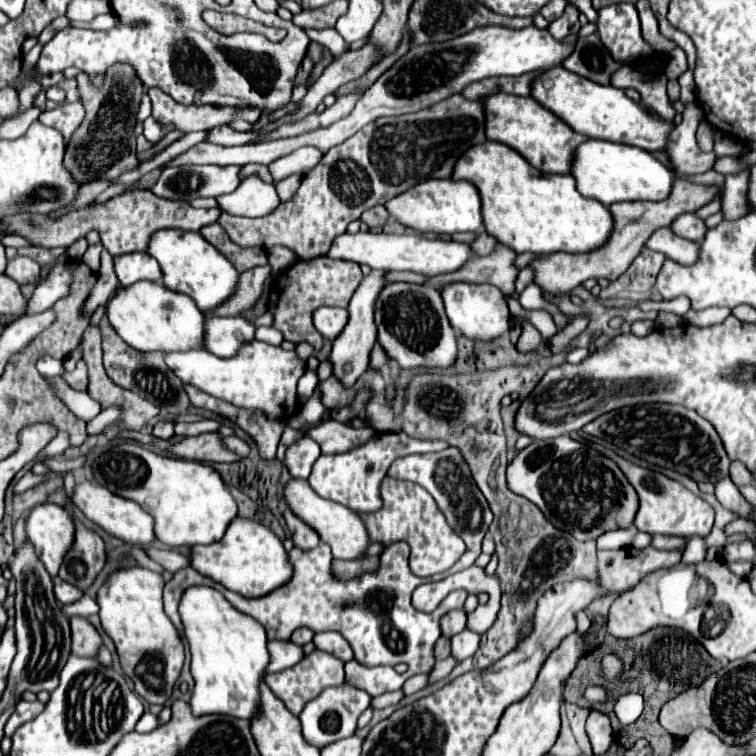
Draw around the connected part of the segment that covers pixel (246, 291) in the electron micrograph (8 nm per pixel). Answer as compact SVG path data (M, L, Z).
M255 267L249 269L245 273L241 273L239 281L237 281L237 291L235 295L231 295L225 303L221 303L219 307L215 307L213 311L207 311L207 317L235 317L241 311L249 309L261 295L263 289L263 281L265 277L271 273L271 267Z

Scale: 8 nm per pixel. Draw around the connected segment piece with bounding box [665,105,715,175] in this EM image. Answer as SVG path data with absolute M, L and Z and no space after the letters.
M685 105L681 125L675 125L675 129L667 137L669 147L665 147L665 153L669 155L673 169L681 175L705 173L715 163L715 153L701 151L695 141L699 115L701 109L697 105Z

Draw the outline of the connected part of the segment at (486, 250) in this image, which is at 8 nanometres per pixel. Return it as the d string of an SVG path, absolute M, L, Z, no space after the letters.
M483 231L483 233L471 243L471 247L473 247L473 253L475 253L475 255L489 255L489 253L493 251L495 243L497 243L497 239L491 237L491 235L487 235L487 233Z

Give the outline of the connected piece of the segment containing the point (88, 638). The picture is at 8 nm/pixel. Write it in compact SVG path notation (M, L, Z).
M71 617L71 633L73 633L73 655L97 657L103 641L91 623L87 623L83 617Z

